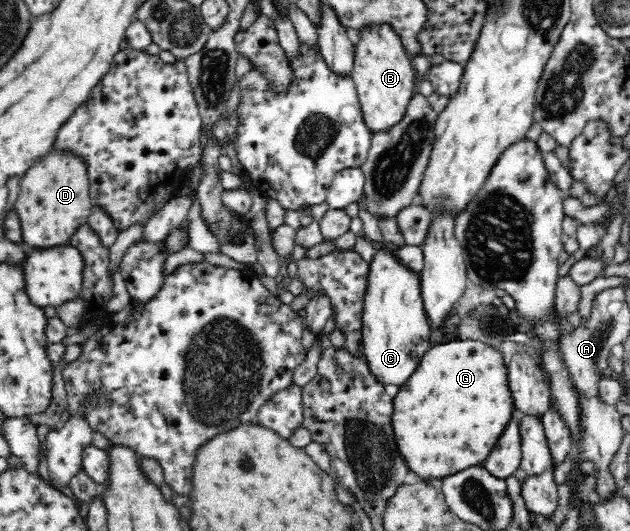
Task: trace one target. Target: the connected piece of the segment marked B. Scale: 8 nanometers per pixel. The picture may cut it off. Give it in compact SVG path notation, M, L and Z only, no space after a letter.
M389 25L371 26L359 33L359 42L355 46L355 64L353 74L360 110L367 128L372 134L389 132L407 115L407 106L415 94L415 82L418 75L411 62L411 56L405 52L398 34Z

